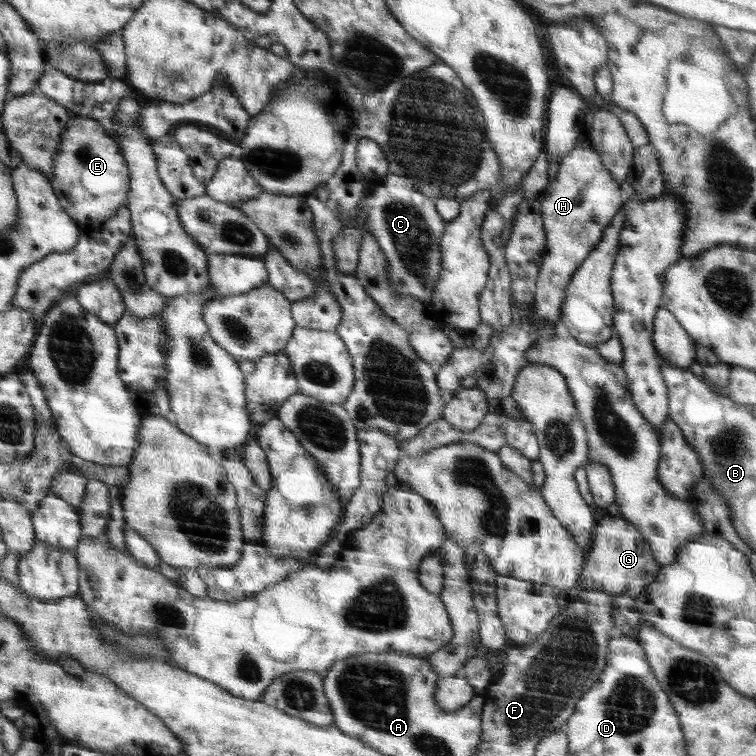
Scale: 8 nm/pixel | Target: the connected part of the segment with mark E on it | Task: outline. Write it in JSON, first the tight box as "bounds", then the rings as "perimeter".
{"bounds":[51,116,130,225],"perimeter":[[[78,116],[68,121],[52,161],[51,184],[61,205],[78,225],[106,220],[120,205],[127,205],[130,170],[118,142],[106,134],[102,122]]]}

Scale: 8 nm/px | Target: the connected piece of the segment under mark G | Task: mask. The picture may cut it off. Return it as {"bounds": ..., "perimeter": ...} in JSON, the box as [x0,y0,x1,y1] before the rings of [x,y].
{"bounds":[577,513,661,598],"perimeter":[[[607,513],[601,516],[594,533],[594,544],[588,549],[584,571],[577,589],[596,589],[614,595],[628,595],[641,598],[644,588],[650,585],[661,569],[654,559],[648,541],[621,517]]]}

